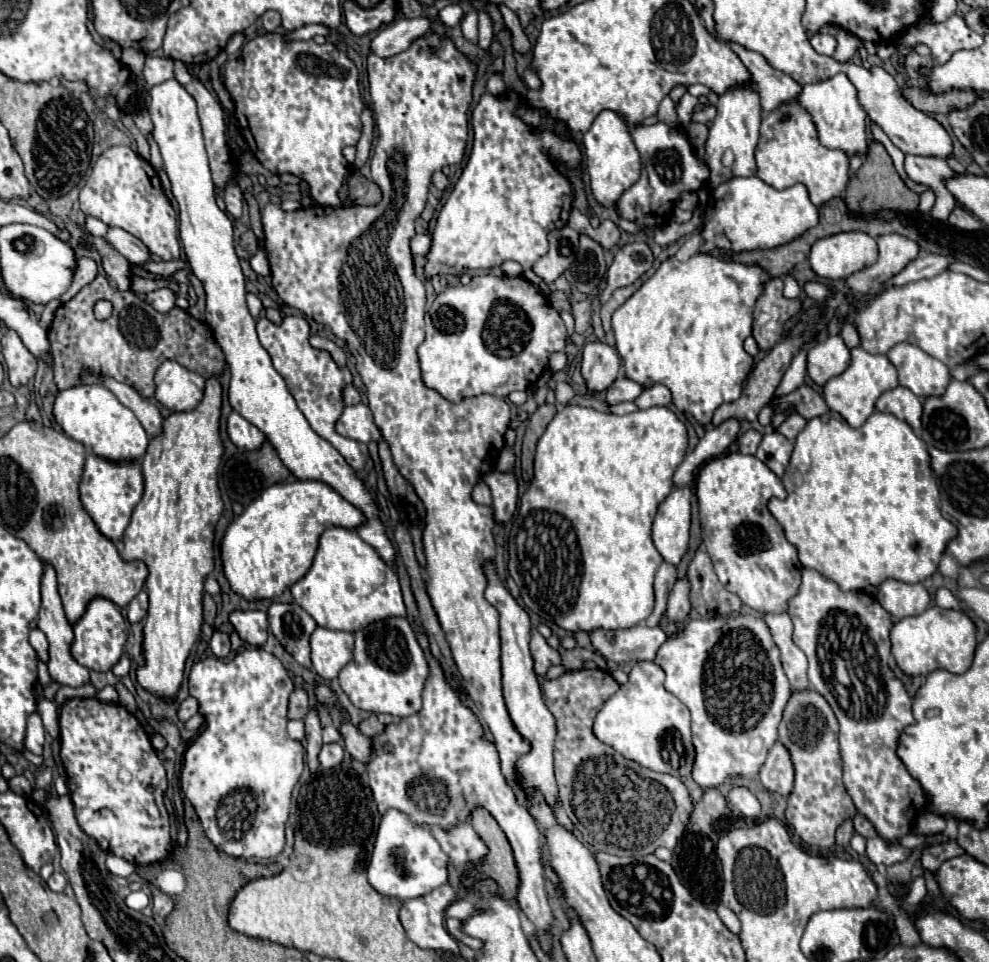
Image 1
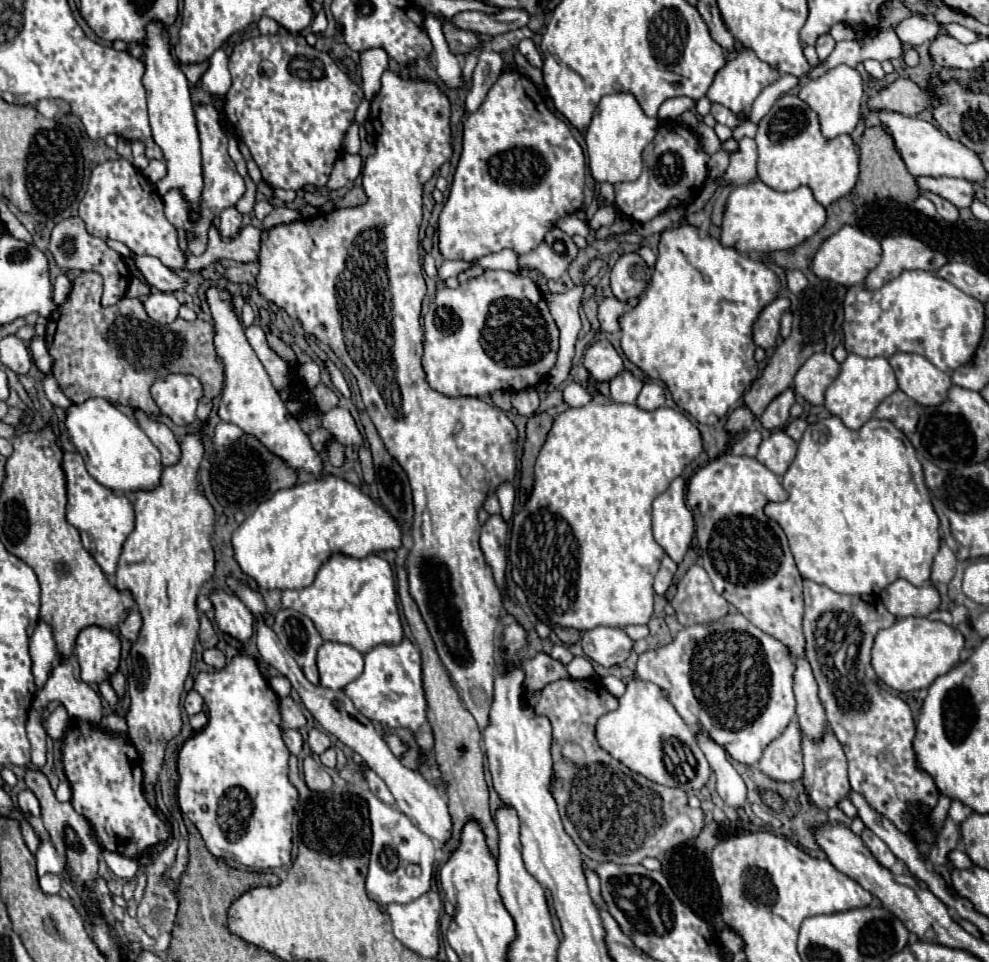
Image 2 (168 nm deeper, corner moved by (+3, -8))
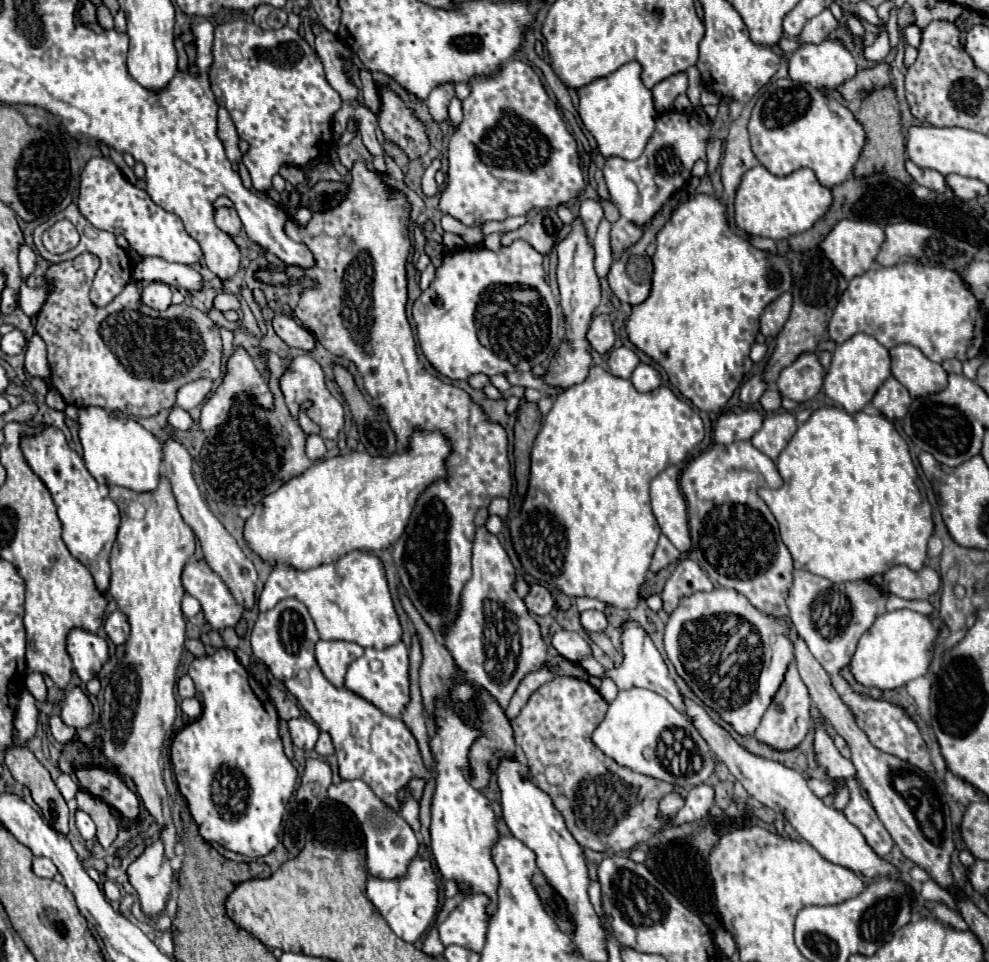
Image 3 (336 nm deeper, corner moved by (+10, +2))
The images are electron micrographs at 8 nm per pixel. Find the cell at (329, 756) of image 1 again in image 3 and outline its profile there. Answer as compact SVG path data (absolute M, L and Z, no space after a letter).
M320 732L320 738L318 738L318 742L316 742L316 748L314 748L320 756L328 756L328 754L332 754L334 752L334 746L332 746L332 740L330 740L330 736L326 734L326 732Z

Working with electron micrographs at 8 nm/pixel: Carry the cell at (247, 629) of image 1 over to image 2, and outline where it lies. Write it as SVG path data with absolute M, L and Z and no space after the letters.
M215 590L207 596L211 596L211 604L215 608L215 622L219 630L231 634L241 642L247 642L253 634L253 618L251 614L247 614L243 602L239 602L239 598L231 596L225 590Z

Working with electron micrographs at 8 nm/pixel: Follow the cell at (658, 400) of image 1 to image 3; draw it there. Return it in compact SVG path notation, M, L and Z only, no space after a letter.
M638 364L638 368L632 372L630 382L638 392L652 392L660 386L660 374L648 364Z

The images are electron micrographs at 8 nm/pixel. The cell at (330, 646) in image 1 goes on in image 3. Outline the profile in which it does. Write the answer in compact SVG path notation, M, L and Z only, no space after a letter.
M318 640L316 644L316 660L320 670L336 688L344 686L344 674L352 660L362 656L362 646L344 640Z

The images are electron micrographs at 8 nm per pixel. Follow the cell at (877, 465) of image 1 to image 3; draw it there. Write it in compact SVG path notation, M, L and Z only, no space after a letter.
M836 406L818 408L798 426L794 438L778 456L776 466L784 486L778 490L764 488L760 490L760 498L776 516L782 542L792 554L796 570L848 582L870 580L894 564L904 564L914 572L924 566L926 544L934 532L932 508L912 464L908 444L888 418L864 411L850 416Z

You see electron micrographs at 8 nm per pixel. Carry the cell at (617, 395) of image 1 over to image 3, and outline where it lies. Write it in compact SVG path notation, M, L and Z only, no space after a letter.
M616 348L610 352L610 358L608 358L608 366L610 366L610 372L612 376L620 376L624 380L628 380L634 372L634 368L638 366L638 356L628 350L628 348Z

